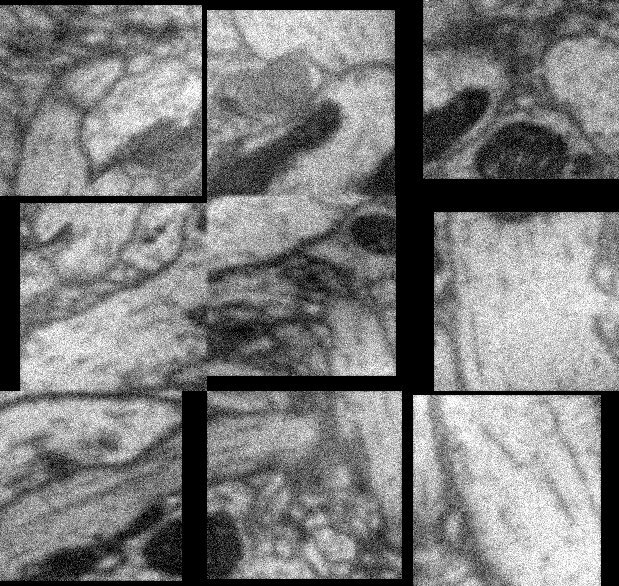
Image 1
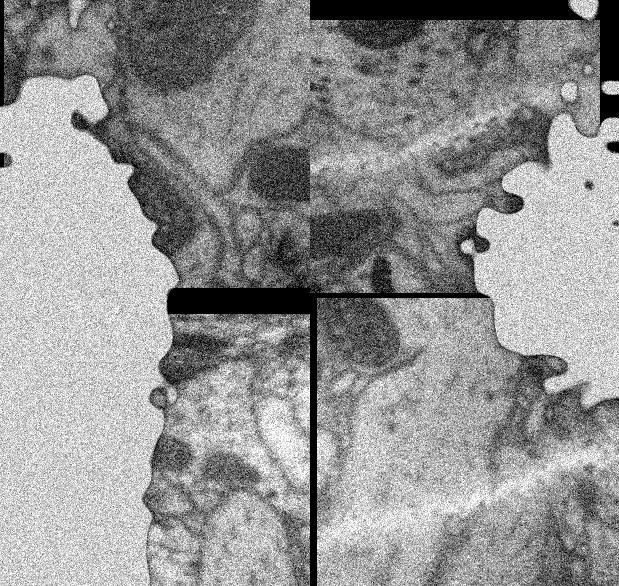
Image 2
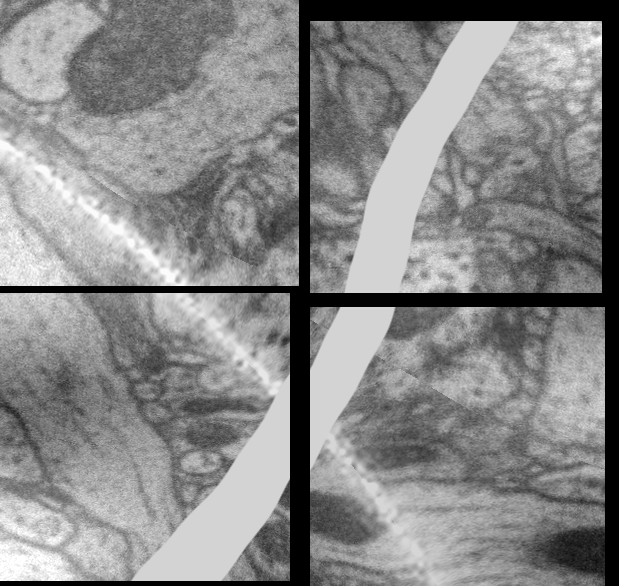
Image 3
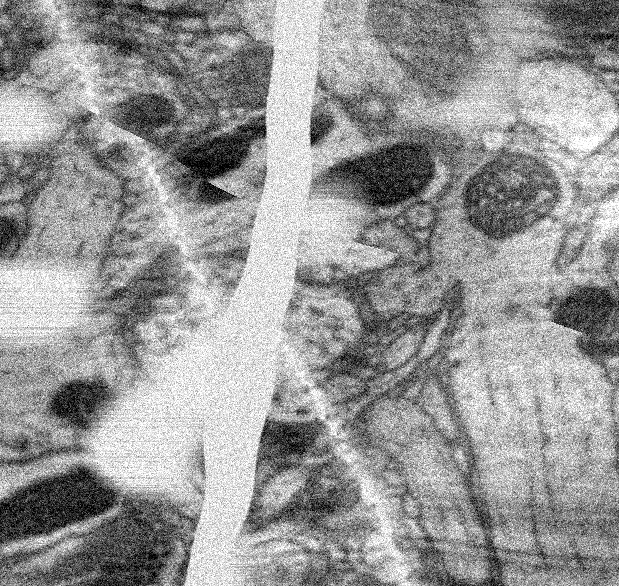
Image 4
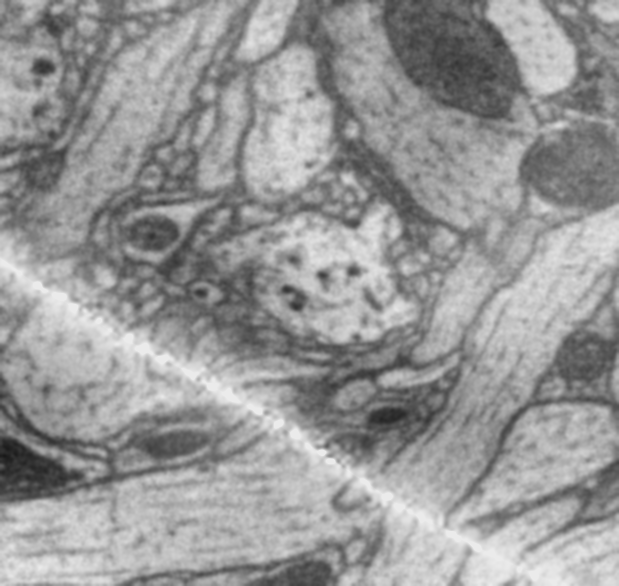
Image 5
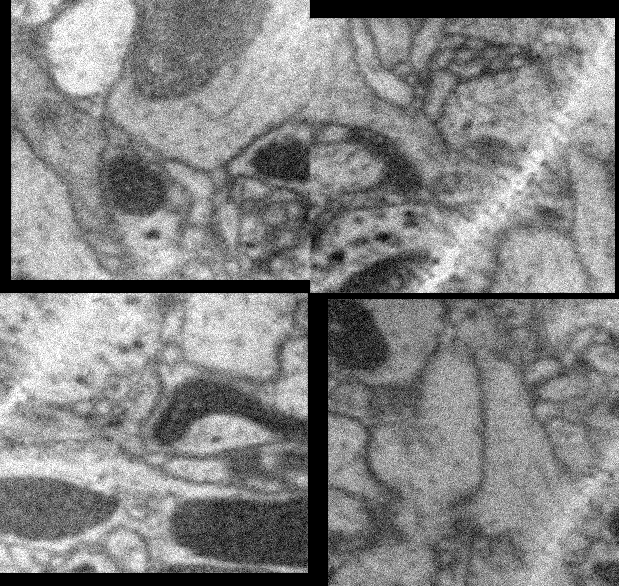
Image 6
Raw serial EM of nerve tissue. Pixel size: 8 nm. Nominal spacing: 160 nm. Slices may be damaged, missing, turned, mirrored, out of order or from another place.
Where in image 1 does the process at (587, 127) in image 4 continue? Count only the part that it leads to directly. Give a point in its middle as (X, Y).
(593, 79)

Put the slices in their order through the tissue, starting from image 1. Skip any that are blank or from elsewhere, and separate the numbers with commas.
1, 4, 2, 6, 3, 5

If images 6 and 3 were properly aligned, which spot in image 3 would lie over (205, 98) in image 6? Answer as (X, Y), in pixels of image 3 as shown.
(171, 106)

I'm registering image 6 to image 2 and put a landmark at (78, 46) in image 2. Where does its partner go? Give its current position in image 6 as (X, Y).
(94, 49)

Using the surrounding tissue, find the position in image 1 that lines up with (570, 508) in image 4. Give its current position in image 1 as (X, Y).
(573, 470)

